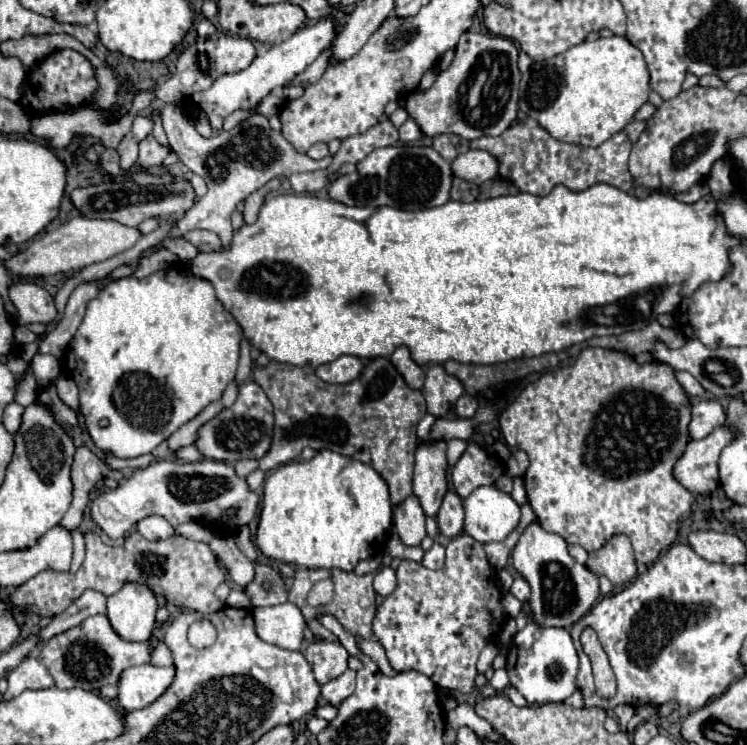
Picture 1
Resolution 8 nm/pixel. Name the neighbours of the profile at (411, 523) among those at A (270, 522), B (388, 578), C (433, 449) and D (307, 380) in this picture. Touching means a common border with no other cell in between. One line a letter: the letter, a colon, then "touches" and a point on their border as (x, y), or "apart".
A: touches (392, 518)
B: apart
C: touches (420, 504)
D: touches (402, 501)

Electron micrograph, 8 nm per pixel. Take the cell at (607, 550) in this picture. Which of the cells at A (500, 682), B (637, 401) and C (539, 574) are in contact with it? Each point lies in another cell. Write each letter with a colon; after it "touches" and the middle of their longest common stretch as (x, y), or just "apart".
A: apart
B: touches (630, 542)
C: touches (591, 570)

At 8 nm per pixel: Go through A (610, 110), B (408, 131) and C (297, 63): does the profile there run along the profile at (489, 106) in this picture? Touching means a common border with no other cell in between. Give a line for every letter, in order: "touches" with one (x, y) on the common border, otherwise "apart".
A: touches (519, 96)
B: touches (417, 124)
C: apart

